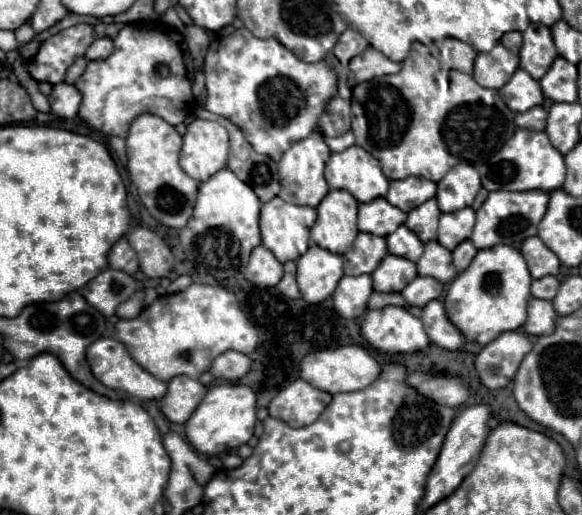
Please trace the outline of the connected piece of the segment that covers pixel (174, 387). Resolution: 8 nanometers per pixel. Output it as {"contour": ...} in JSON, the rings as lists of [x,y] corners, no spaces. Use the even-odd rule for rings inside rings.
{"contour":[[[179,375],[169,381],[169,391],[159,401],[159,409],[173,423],[187,423],[205,393],[207,387],[203,383],[187,375]]]}

